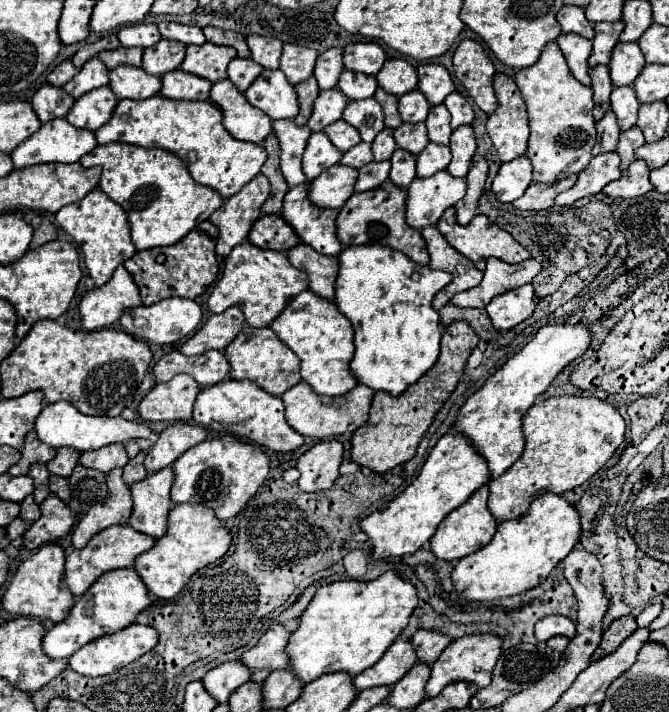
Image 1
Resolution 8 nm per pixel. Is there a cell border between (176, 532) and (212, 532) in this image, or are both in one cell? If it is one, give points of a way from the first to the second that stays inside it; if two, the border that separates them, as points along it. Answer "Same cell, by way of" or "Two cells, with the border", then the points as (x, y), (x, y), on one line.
Same cell, by way of (209, 534)

